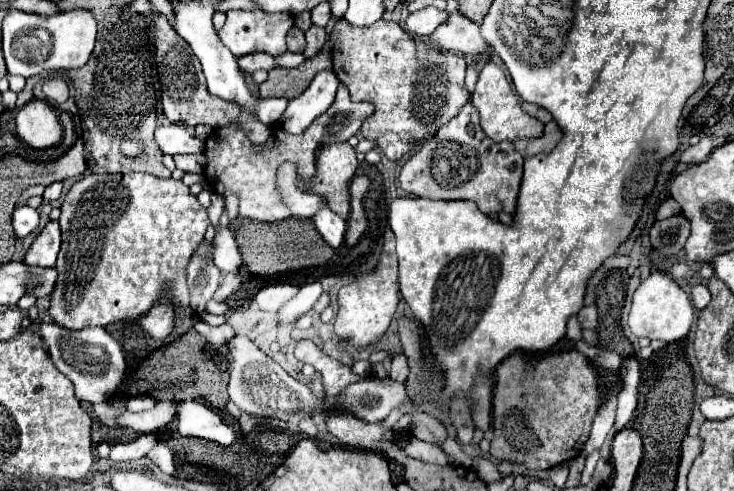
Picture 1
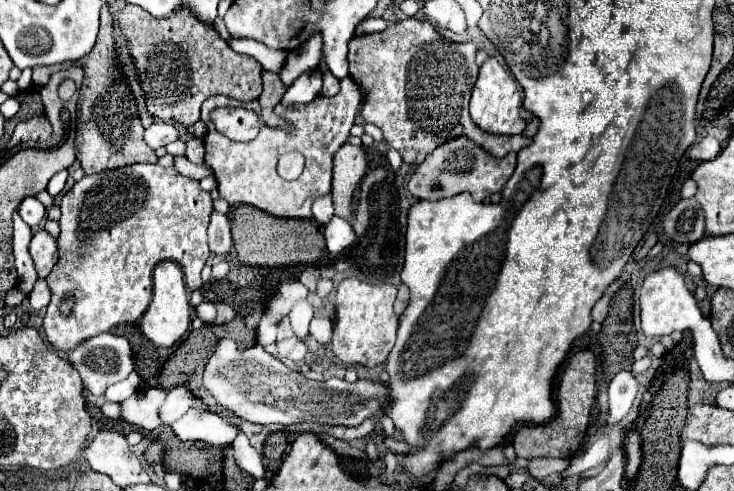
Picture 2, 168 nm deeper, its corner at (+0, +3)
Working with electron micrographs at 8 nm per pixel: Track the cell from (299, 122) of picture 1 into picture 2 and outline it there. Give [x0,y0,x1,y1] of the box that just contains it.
[321,71,339,97]

